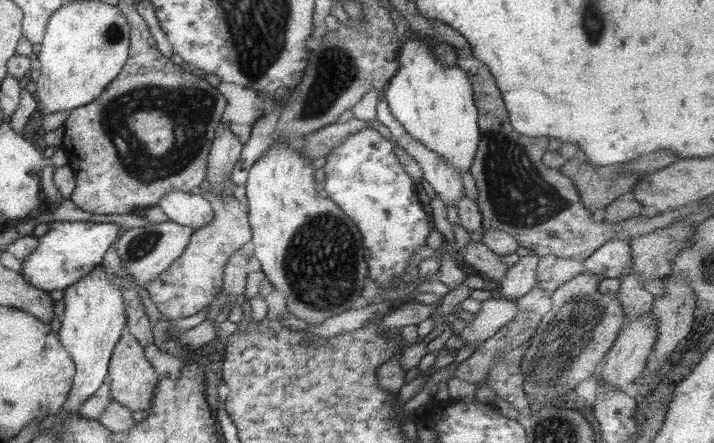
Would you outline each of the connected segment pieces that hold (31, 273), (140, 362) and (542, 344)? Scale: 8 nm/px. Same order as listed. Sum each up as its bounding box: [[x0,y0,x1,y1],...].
[[21,221,120,292],[108,329,160,417],[520,272,624,407]]

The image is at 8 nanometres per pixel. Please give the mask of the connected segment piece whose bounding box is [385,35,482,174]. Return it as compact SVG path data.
M405 35L403 47L399 52L399 68L389 81L386 90L386 102L390 112L404 129L414 137L416 141L424 143L429 150L436 152L441 160L445 160L449 166L458 169L460 174L470 170L478 143L482 142L480 128L478 126L478 109L474 104L474 90L466 73L460 67L441 66L434 55L434 43L418 40L418 38Z

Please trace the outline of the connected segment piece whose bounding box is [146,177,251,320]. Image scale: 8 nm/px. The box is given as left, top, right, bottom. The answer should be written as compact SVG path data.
M226 177L222 181L222 195L220 197L216 197L216 193L212 193L212 189L208 190L205 196L215 212L214 221L196 229L190 236L190 242L182 252L182 256L170 264L153 281L146 282L150 299L156 304L159 312L167 316L168 320L194 316L204 306L211 304L212 298L222 292L224 267L226 267L230 255L251 240L248 212L232 195L232 189L230 189L232 185L231 177Z

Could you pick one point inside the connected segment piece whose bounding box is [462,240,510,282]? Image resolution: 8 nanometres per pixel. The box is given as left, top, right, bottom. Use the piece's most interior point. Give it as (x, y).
(489, 264)

